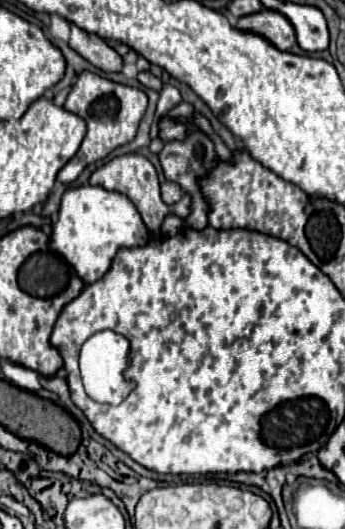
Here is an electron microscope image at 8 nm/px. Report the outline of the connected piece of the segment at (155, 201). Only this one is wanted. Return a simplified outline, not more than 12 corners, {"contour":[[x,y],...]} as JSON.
{"contour":[[139,154],[99,166],[89,184],[125,194],[153,234],[177,212],[159,194],[157,170]]}

